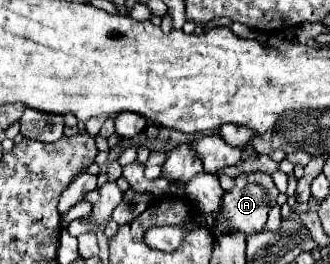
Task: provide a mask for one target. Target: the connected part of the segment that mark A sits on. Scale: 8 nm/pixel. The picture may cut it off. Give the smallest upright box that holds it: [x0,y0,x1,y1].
[218,172,278,236]

